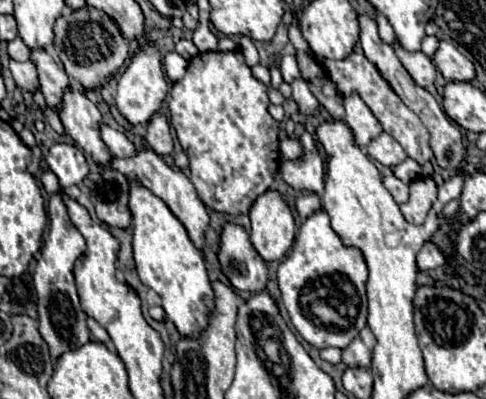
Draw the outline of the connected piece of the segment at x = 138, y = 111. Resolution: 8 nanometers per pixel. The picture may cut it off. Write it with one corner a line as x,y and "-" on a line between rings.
143,43
139,53
133,57
131,65
119,77
119,87
117,87
117,97
115,97
117,109
131,125
147,125
149,119
155,113
159,113
165,95
167,95
167,83
165,83
165,75
161,69
159,49
155,45

